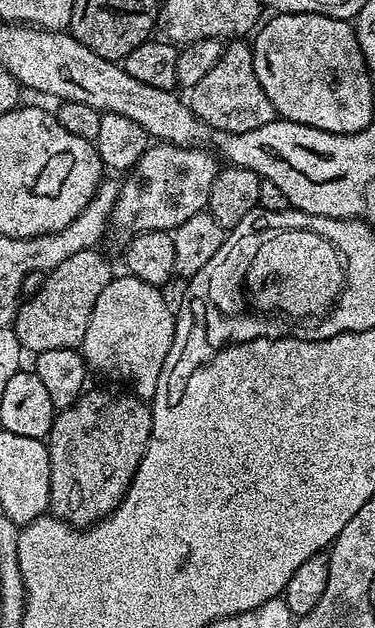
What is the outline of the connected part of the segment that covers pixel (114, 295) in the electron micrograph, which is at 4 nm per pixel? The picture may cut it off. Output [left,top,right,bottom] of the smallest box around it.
[79,275,177,399]

